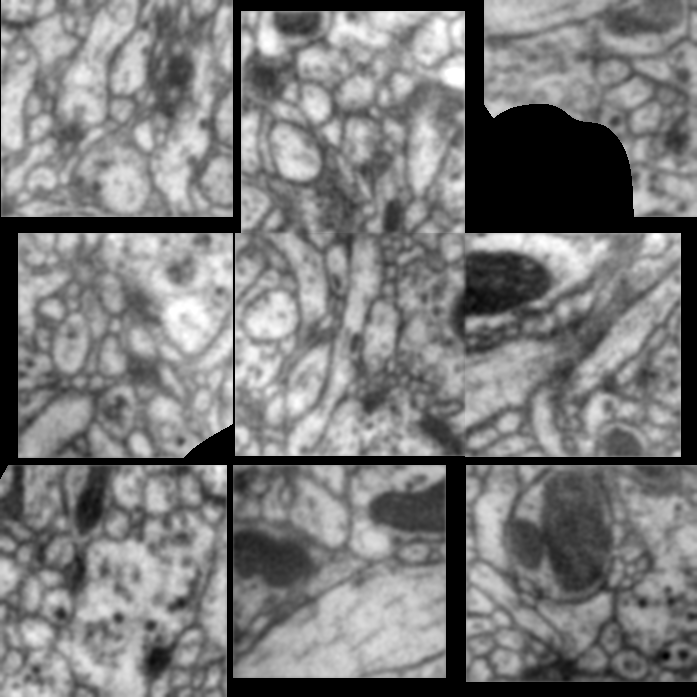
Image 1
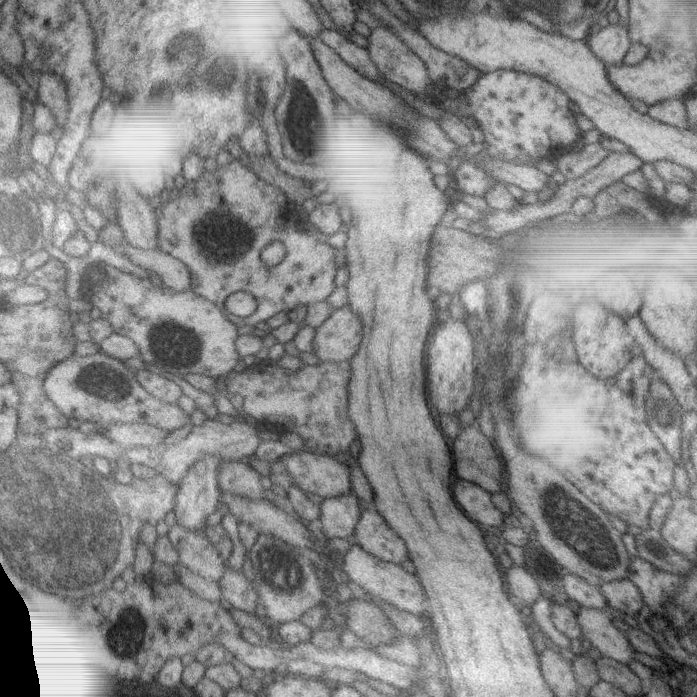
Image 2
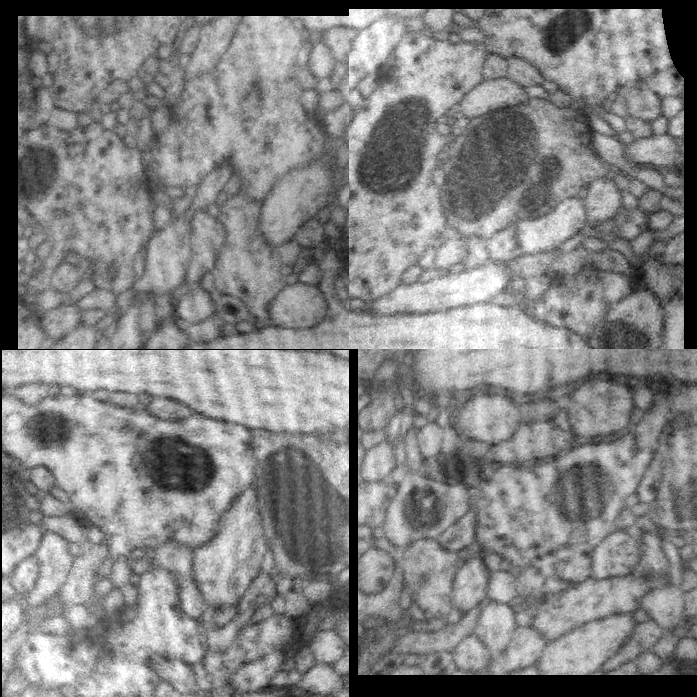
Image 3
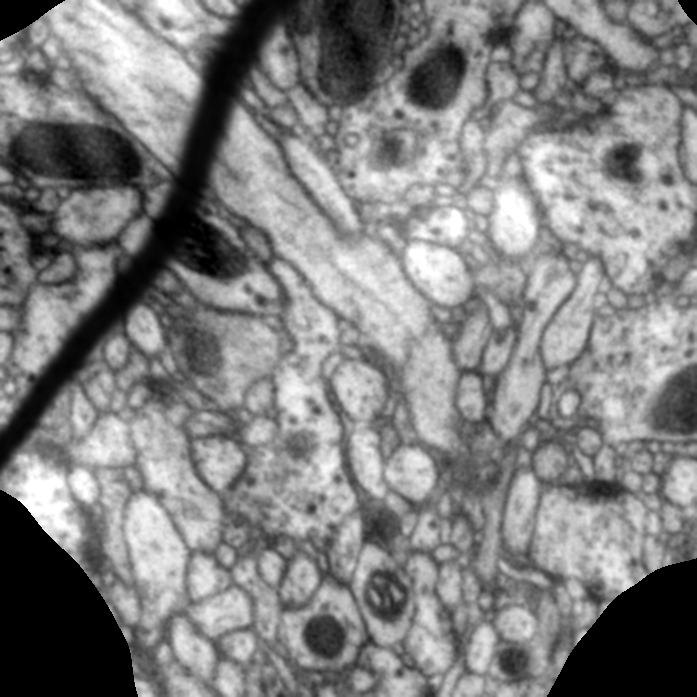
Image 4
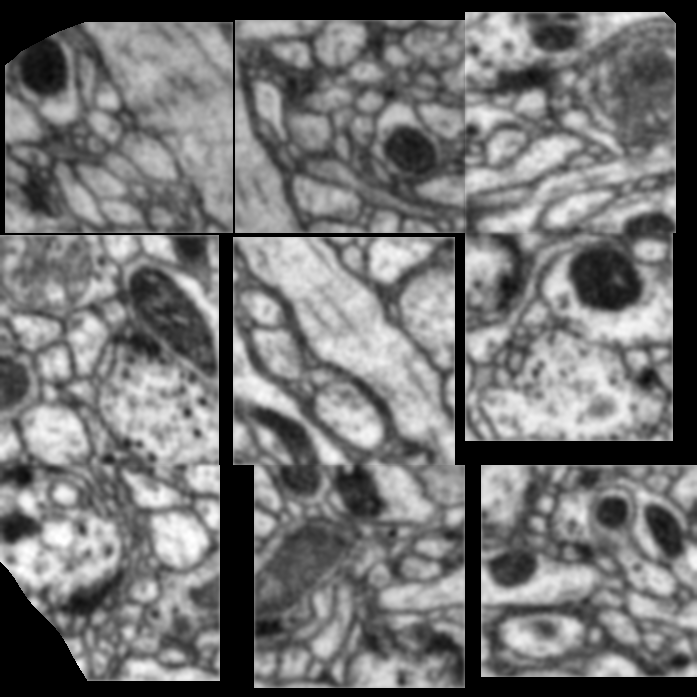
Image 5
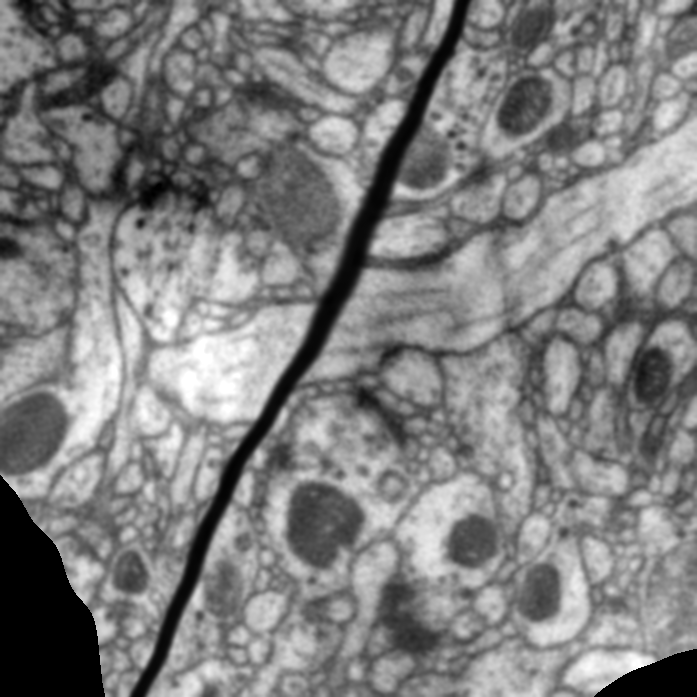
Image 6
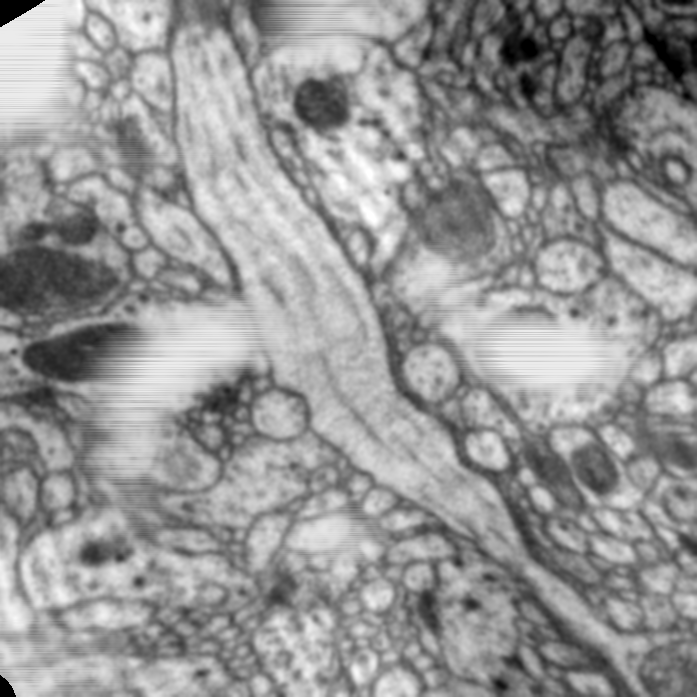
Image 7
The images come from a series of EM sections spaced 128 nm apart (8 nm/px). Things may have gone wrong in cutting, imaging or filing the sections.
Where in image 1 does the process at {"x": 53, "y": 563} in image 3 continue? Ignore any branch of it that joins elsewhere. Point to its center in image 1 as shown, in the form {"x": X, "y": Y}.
{"x": 218, "y": 614}

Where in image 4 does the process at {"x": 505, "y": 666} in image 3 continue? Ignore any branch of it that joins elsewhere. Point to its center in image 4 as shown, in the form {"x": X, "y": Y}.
{"x": 207, "y": 577}

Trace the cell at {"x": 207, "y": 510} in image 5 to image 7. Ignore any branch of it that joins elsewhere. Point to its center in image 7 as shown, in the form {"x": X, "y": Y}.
{"x": 510, "y": 191}

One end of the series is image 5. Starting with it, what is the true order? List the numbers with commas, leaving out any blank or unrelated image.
5, 2, 6, 7, 3, 4, 1

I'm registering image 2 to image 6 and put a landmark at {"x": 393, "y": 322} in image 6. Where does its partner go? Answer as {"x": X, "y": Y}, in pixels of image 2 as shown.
{"x": 378, "y": 340}

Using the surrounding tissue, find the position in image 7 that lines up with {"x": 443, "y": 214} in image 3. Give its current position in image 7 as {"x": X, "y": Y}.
{"x": 136, "y": 297}

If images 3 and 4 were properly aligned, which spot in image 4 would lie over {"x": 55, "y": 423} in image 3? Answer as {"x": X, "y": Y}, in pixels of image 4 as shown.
{"x": 204, "y": 239}

